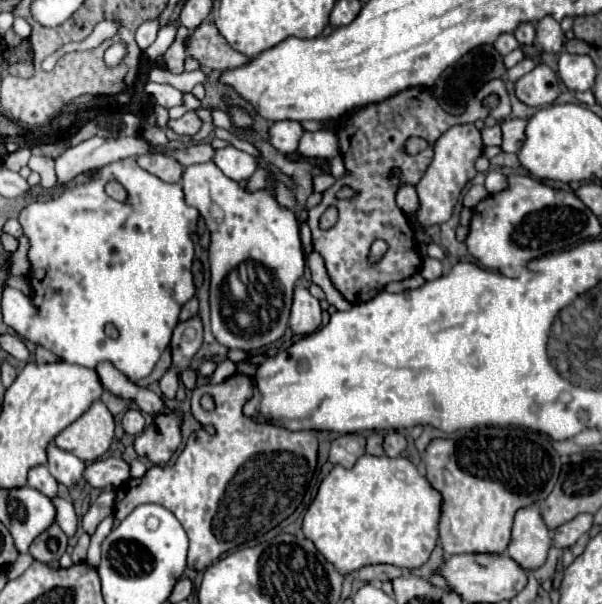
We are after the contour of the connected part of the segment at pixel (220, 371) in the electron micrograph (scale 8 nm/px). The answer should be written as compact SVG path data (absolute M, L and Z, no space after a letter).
M225 359L221 365L217 365L217 369L215 369L215 373L211 377L199 377L197 379L197 385L219 384L221 381L229 379L233 373L235 373L235 363L231 363L229 359Z

